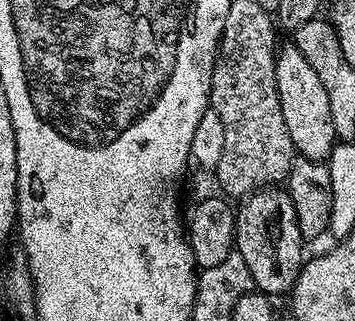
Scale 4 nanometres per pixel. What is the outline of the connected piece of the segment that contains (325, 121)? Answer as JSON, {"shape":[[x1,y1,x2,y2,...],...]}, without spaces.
{"shape":[[278,46,275,81,279,93,279,109,283,109,283,121,287,121,287,133,291,133,294,152,302,159,325,163,339,142,335,125,331,122,331,105,315,69,308,64,307,57,303,57,297,47]]}

